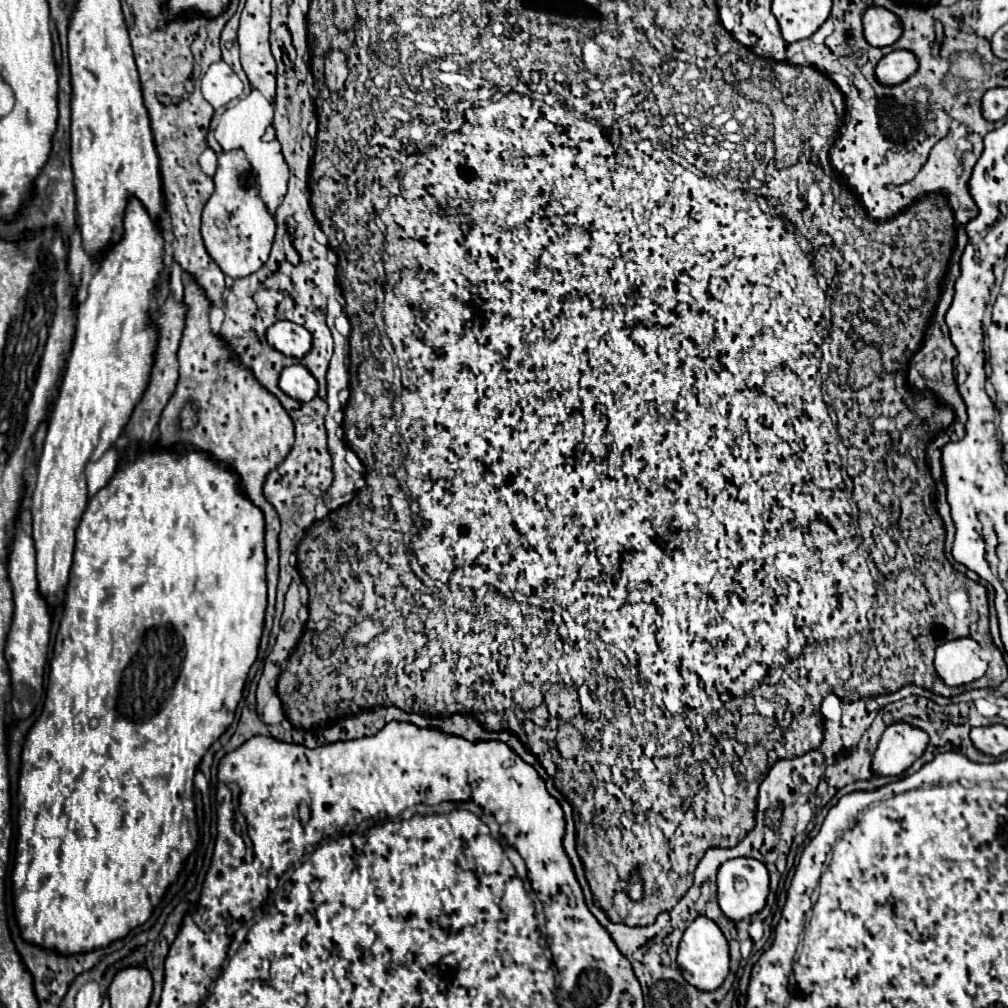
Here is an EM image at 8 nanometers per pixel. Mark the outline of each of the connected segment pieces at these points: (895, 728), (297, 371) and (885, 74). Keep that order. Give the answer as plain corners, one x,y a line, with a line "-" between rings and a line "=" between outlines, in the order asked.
891,724
873,754
873,776
901,776
927,748
929,736
909,724
=
293,364
281,372
279,388
299,402
311,402
317,396
317,380
301,364
=
895,50
883,56
875,68
875,76
883,86
905,82
917,70
917,58
909,50

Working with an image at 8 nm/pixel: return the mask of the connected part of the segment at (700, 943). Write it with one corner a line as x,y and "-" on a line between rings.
699,916
683,934
681,938
681,944
679,944
679,956
677,956
677,964
679,964
679,970
683,974
683,978
699,988
701,992
711,992
711,990
717,990
725,976
729,974
729,946
727,946
727,940
723,936
723,932
719,930
719,926
705,918
705,916

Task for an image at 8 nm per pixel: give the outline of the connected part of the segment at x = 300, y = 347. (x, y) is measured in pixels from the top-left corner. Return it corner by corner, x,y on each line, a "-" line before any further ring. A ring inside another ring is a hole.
275,322
267,330
267,342
291,358
303,358
311,350
311,334
295,322

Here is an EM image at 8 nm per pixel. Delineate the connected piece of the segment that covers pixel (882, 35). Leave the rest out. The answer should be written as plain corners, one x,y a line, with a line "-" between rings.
875,6
863,14
863,30
865,30
865,40
877,48
891,46
903,34
901,20
893,12

